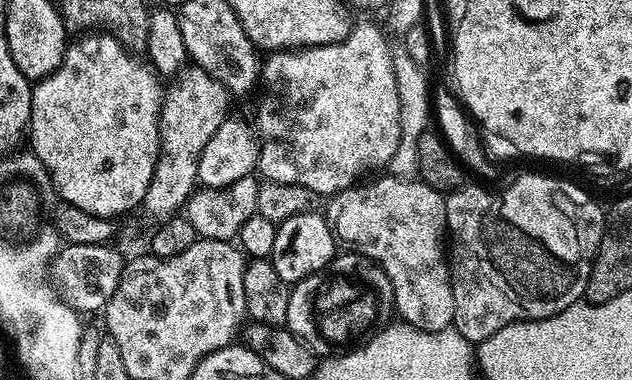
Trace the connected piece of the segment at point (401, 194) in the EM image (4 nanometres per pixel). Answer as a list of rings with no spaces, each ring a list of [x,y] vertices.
[[[383,174],[383,179],[378,179],[375,183],[370,183],[367,187],[355,185],[346,187],[336,195],[329,196],[330,203],[324,208],[326,222],[334,229],[334,238],[339,244],[347,243],[347,248],[356,249],[357,254],[373,261],[377,266],[384,269],[384,273],[390,279],[390,284],[394,290],[394,310],[400,316],[401,322],[409,325],[415,331],[445,331],[453,324],[454,321],[454,298],[452,297],[452,285],[450,284],[450,265],[448,262],[448,251],[444,246],[444,236],[447,234],[446,229],[446,201],[443,192],[432,189],[428,184],[419,181],[417,178],[397,179],[395,175]]]

